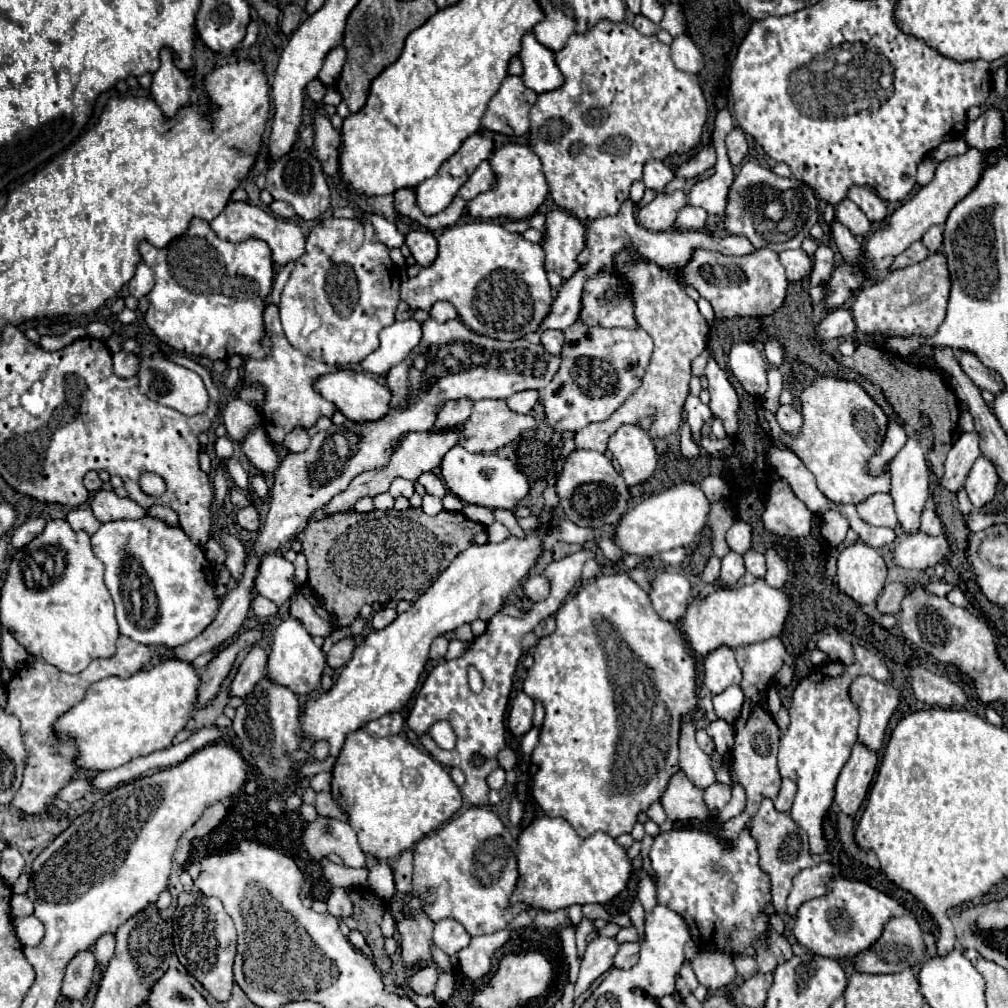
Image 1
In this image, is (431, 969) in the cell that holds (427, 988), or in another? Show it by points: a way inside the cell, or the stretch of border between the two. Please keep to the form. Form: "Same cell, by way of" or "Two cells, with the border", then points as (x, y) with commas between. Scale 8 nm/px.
Same cell, by way of (428, 979)

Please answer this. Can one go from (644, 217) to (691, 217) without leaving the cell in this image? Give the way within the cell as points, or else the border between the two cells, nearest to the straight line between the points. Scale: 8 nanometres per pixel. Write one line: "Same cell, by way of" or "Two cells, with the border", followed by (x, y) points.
Two cells, with the border (672, 229), (673, 222), (676, 220), (677, 217), (677, 212), (680, 212), (680, 209), (687, 203)

